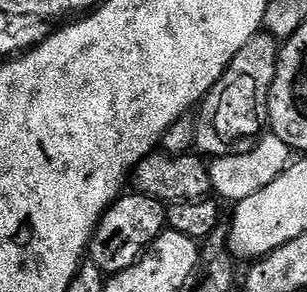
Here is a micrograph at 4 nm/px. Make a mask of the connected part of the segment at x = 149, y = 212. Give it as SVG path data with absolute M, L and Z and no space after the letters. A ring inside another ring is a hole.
M127 192L119 196L106 208L105 215L98 221L88 246L89 264L100 267L100 271L113 275L128 271L139 257L149 249L154 240L167 228L167 206L143 193ZM127 196L127 197L126 197Z

